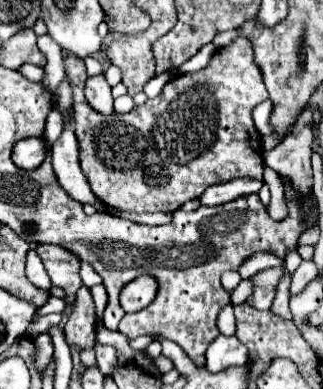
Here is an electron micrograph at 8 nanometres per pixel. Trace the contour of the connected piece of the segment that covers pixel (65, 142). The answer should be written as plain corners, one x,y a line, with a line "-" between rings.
63,129
59,139
51,147
53,153
53,169
61,183
61,187
79,203
91,203
99,211
105,211
105,205
95,199
81,167
79,167
79,151
77,151
77,137
73,129

